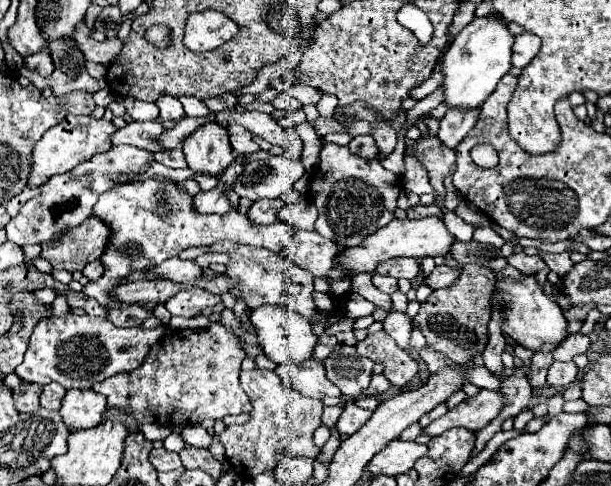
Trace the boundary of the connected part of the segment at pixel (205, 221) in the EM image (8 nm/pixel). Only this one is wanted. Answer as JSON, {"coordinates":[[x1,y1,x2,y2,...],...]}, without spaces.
{"coordinates":[[145,179,135,183,123,183,109,189,109,193,101,193,97,199,97,205,93,207,93,215,103,219,111,227,111,239,109,245,101,257,101,263,105,265,105,275,93,283,87,283,81,291,99,303,109,307,107,319,113,325,121,327,141,327,141,323,151,315,149,311,141,309,139,305,121,303,107,295,113,287,119,285,119,279,123,275,129,275,131,271,143,271,151,269,165,259,179,255,187,247,199,247,199,245,213,245,217,241,235,241,244,245,252,245,281,253,289,257,293,263,297,263,301,269,313,273,315,277,327,273,329,265,333,263,337,255,337,245,325,237,321,237,317,231,303,231,293,225,285,225,285,221,277,219,273,225,253,225,247,215,239,211,229,211,225,215,199,215,193,209,193,199,177,189,173,181,157,181,157,179]]}

